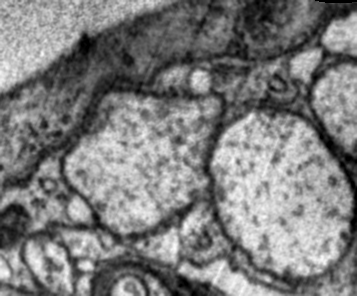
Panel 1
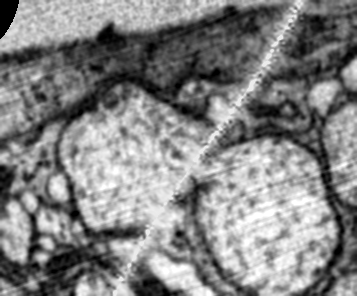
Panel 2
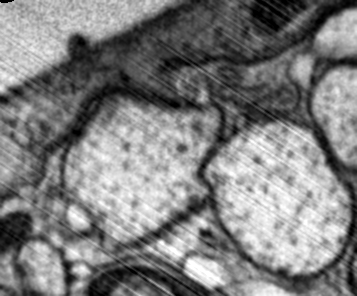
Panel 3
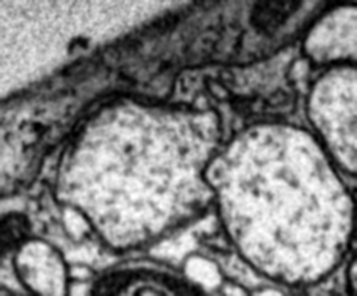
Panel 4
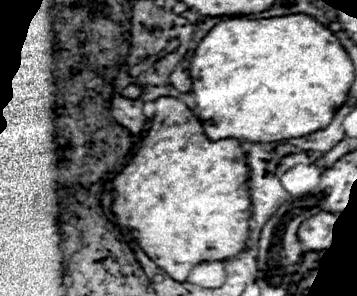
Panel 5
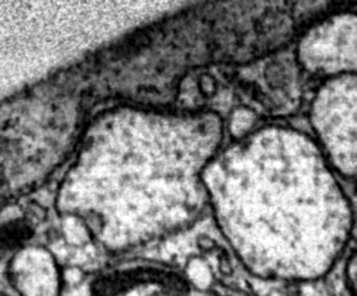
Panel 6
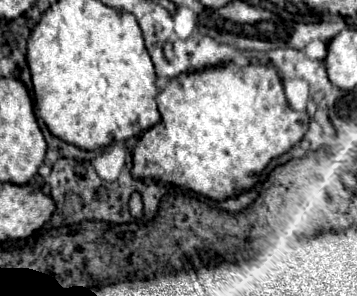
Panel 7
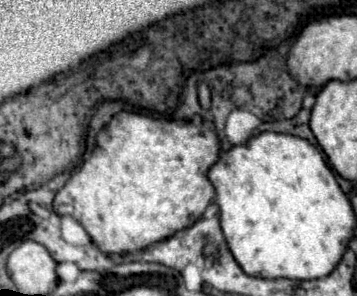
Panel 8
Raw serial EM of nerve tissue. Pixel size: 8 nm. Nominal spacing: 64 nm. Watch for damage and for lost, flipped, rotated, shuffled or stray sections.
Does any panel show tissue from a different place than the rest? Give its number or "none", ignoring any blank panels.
none

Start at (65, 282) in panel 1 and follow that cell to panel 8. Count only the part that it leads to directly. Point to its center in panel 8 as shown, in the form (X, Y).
(31, 267)

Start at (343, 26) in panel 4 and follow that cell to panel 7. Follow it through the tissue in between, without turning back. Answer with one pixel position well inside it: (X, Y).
(4, 210)

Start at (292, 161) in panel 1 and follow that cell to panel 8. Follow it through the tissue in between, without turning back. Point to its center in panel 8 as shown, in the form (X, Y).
(288, 219)

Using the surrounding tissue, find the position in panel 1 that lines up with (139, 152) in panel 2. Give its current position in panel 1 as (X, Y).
(144, 156)

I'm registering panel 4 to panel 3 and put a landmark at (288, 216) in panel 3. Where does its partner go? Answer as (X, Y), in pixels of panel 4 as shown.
(290, 219)

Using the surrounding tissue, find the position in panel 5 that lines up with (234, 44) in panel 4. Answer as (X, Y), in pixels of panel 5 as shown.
(105, 51)

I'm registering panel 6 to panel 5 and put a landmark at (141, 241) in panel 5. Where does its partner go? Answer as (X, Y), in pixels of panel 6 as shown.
(78, 152)

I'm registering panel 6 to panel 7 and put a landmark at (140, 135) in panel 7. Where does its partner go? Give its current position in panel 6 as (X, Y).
(216, 154)

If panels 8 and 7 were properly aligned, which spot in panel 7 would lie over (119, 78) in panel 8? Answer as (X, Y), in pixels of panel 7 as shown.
(215, 229)

